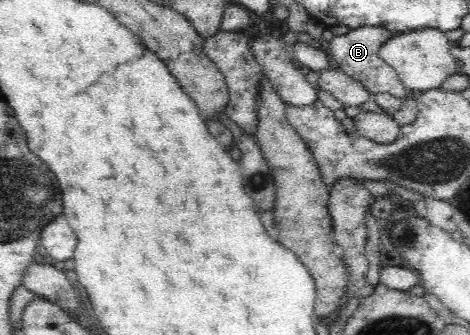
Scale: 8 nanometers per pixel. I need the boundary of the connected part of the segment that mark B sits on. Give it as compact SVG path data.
M378 27L350 29L344 35L334 35L334 38L330 40L330 55L338 63L339 70L359 81L362 87L365 87L373 95L376 93L390 93L396 98L406 99L406 87L398 79L395 70L379 58L379 49L392 35L394 34L390 31Z

